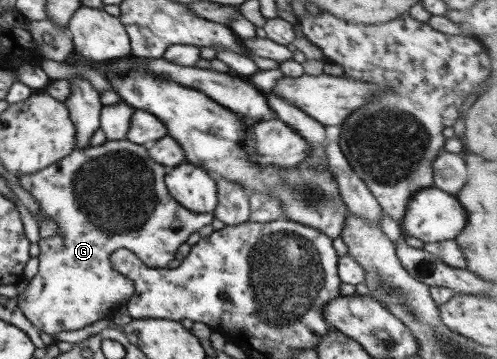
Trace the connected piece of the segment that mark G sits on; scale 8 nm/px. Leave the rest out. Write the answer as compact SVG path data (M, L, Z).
M124 139L106 140L98 146L88 146L80 149L74 148L66 157L59 159L56 163L35 171L33 174L24 174L17 177L22 189L30 193L37 203L38 211L35 213L37 224L40 224L42 220L52 220L52 222L58 225L56 235L52 235L52 237L48 238L40 238L37 242L39 248L37 273L27 280L24 292L16 297L18 309L37 330L55 337L56 333L60 333L60 331L82 329L85 325L90 325L90 323L94 323L94 321L100 321L100 319L109 317L120 303L128 301L128 298L130 298L133 293L133 284L130 279L121 277L119 273L110 266L109 256L114 251L123 248L130 251L141 263L144 263L144 265L148 267L154 269L166 268L168 262L175 259L174 254L181 243L186 242L192 233L198 232L200 228L212 223L212 213L194 213L178 205L177 201L174 201L174 198L167 192L163 180L164 174L163 165L154 163L148 155L146 148Z

